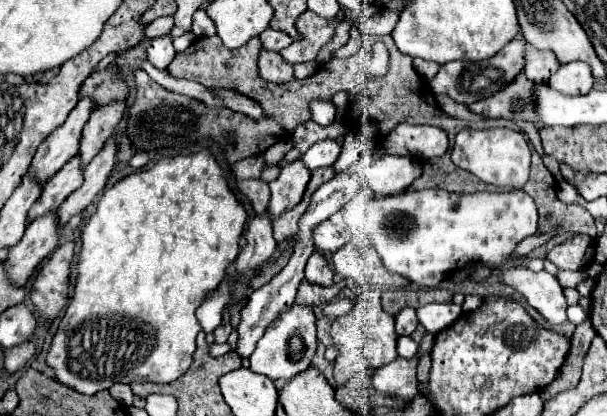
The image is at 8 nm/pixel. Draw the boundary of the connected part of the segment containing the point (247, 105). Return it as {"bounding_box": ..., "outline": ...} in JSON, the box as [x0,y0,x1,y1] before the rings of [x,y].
{"bounding_box":[220,90,264,118],"outline":[[[226,90],[220,94],[224,98],[224,104],[236,112],[248,114],[252,118],[264,118],[264,110],[258,106],[258,102],[254,102],[248,96],[236,96],[232,90]]]}

